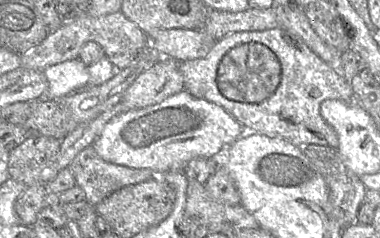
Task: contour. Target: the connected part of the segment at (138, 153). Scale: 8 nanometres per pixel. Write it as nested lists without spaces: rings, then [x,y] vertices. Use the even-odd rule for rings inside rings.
[[[182,90],[161,103],[114,116],[104,126],[92,145],[97,154],[106,162],[133,169],[148,169],[154,175],[164,175],[170,171],[184,172],[184,167],[196,158],[217,159],[231,143],[245,133],[244,127],[223,108]]]

